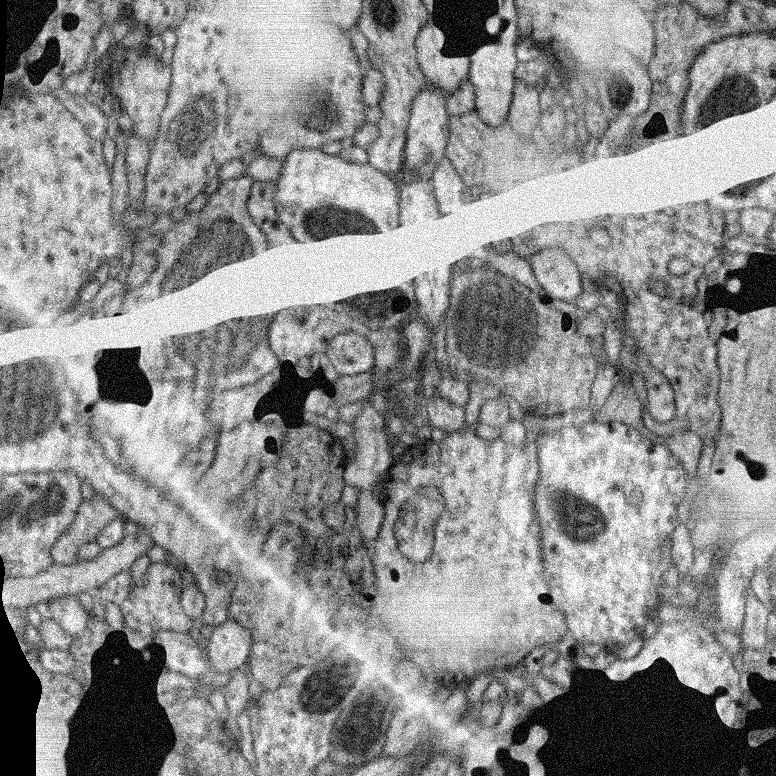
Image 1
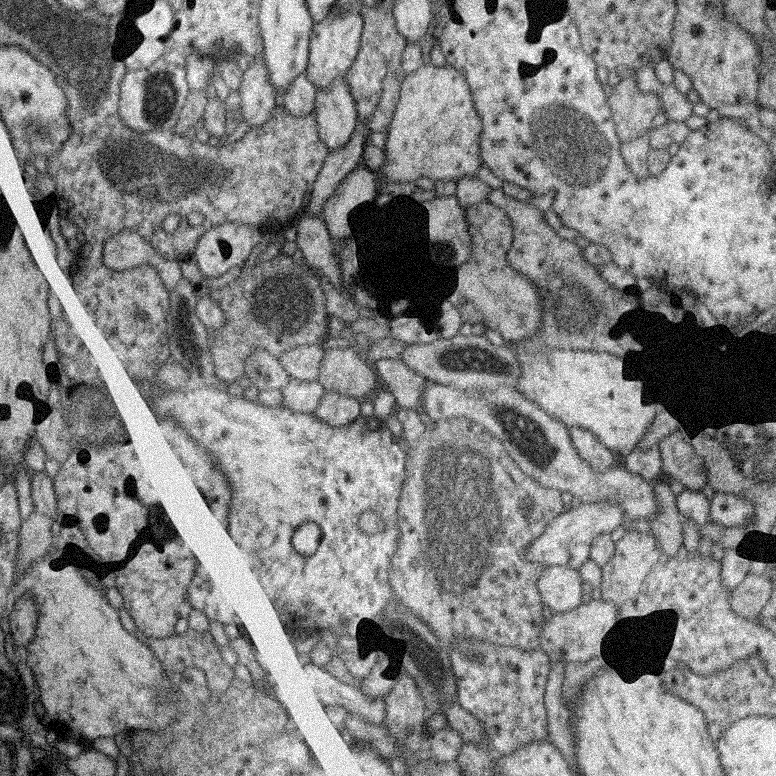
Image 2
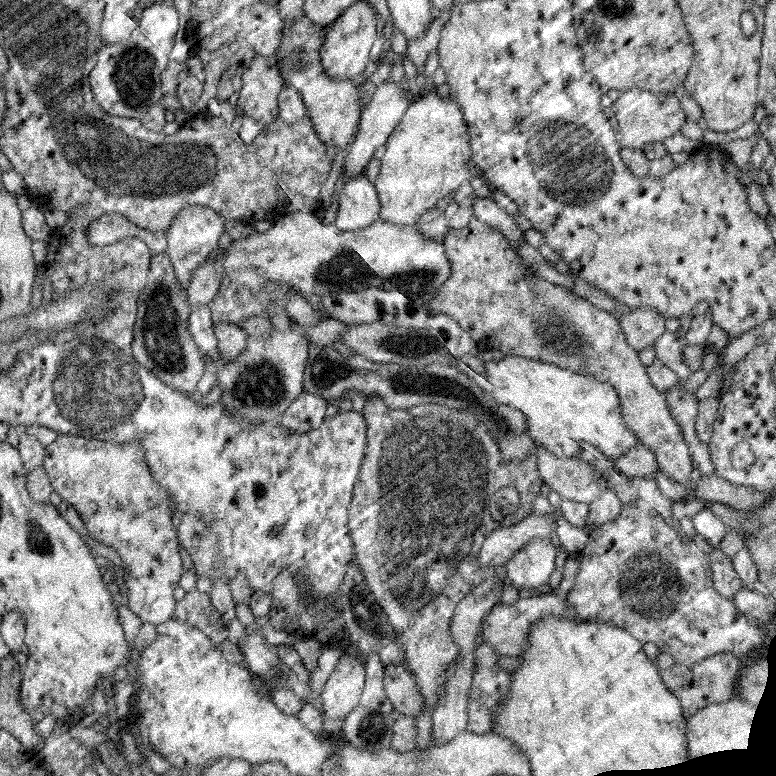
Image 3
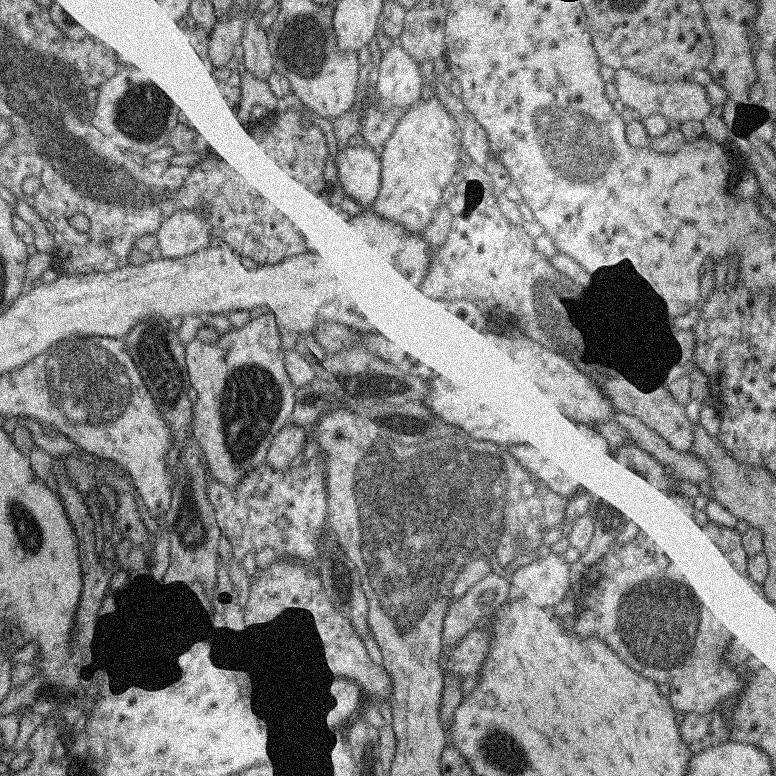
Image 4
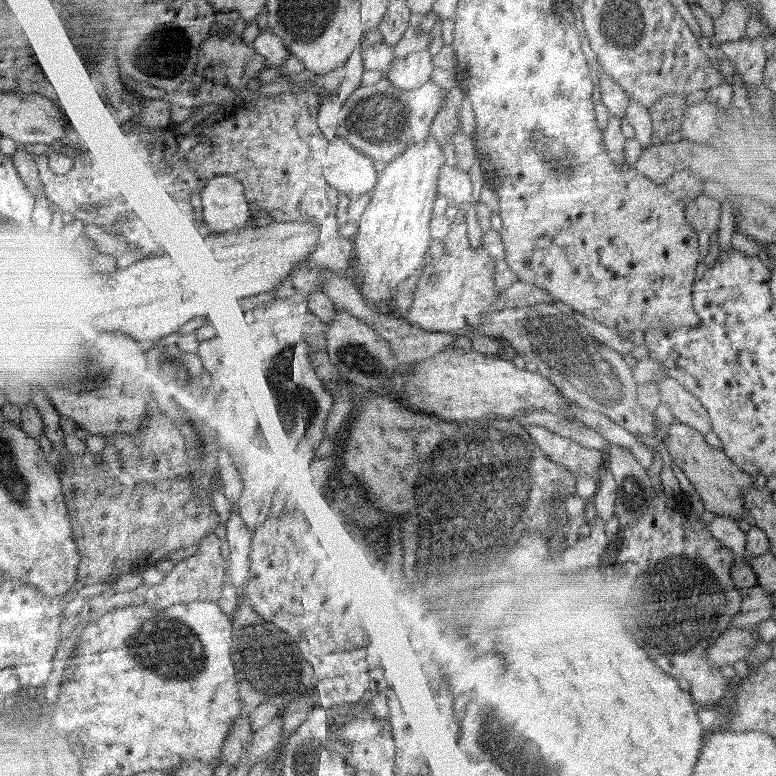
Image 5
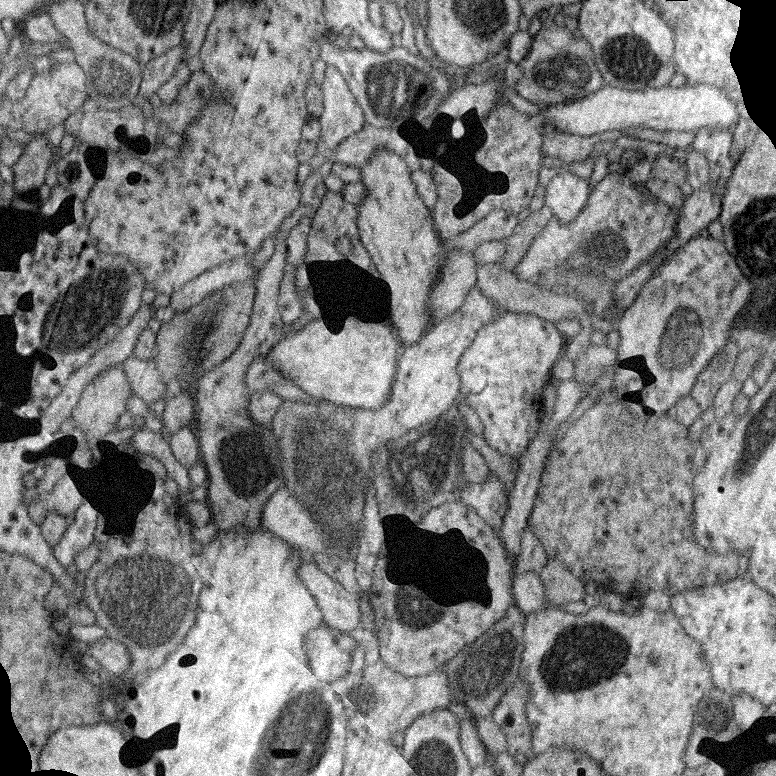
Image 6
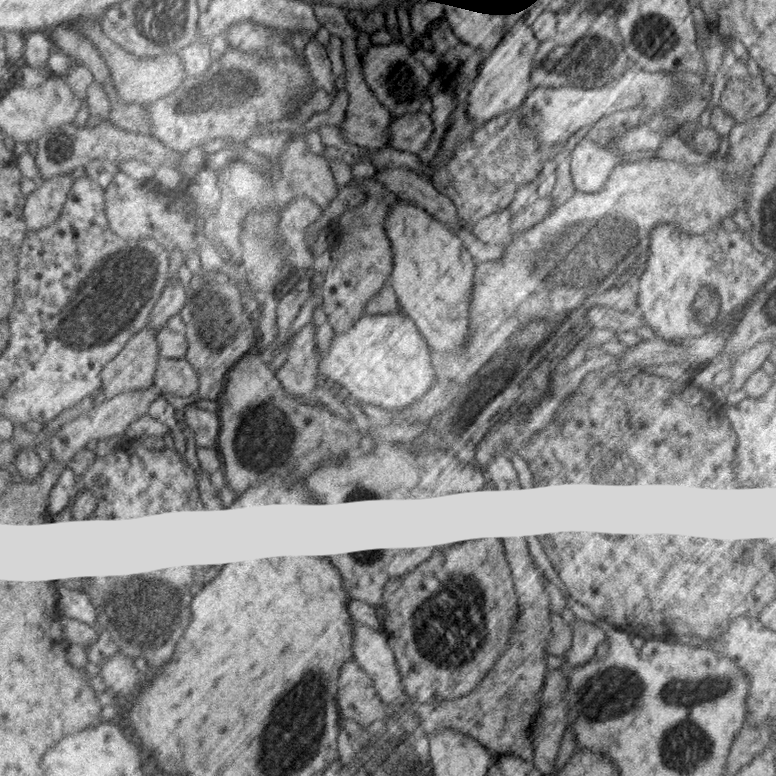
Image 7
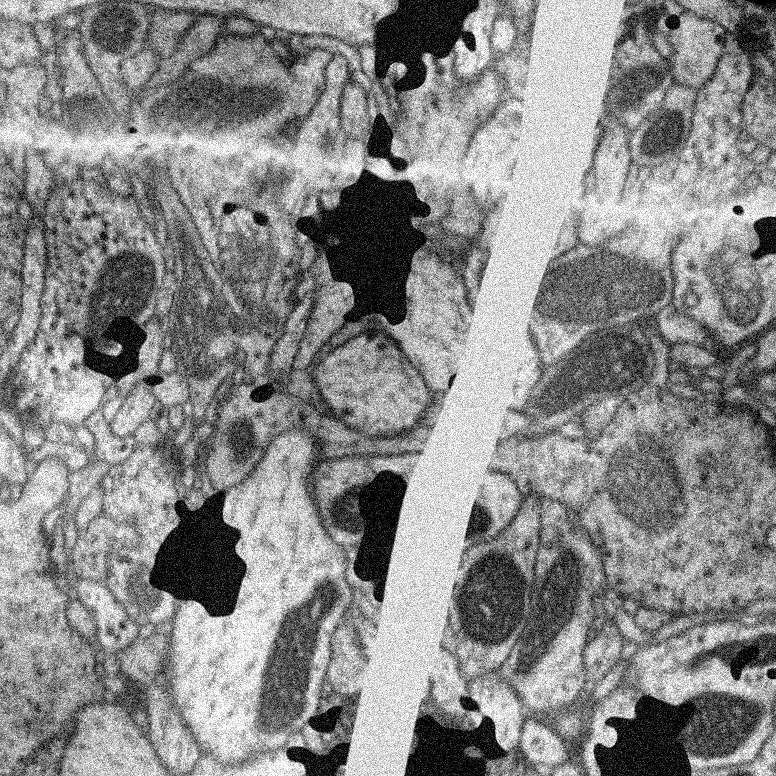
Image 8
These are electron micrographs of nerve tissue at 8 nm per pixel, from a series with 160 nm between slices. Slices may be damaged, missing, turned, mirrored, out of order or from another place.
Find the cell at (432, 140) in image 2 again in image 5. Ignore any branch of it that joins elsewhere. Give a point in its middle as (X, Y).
(392, 240)

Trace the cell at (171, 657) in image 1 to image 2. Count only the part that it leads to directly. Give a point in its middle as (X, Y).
(579, 635)

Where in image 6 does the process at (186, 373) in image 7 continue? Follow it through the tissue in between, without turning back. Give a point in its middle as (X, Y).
(147, 384)

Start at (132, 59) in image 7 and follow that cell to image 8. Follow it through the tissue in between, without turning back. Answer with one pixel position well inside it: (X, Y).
(137, 70)

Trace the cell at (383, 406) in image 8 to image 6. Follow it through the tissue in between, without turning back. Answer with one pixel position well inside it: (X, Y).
(351, 363)

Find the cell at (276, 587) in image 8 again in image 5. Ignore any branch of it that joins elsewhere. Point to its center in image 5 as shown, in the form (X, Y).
(582, 724)

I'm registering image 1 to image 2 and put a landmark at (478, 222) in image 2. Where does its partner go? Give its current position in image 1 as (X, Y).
(293, 192)

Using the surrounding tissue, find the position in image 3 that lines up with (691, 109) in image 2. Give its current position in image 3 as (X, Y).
(694, 130)

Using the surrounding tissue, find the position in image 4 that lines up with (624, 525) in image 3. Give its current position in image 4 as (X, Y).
(638, 565)

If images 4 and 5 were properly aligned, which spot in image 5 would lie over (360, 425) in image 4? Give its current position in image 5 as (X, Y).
(417, 433)

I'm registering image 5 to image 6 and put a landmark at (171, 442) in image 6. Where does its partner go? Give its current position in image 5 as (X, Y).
(615, 470)

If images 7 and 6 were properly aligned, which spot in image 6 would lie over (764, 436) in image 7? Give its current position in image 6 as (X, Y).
(750, 444)

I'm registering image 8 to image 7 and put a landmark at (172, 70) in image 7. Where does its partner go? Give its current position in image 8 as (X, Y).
(130, 78)

